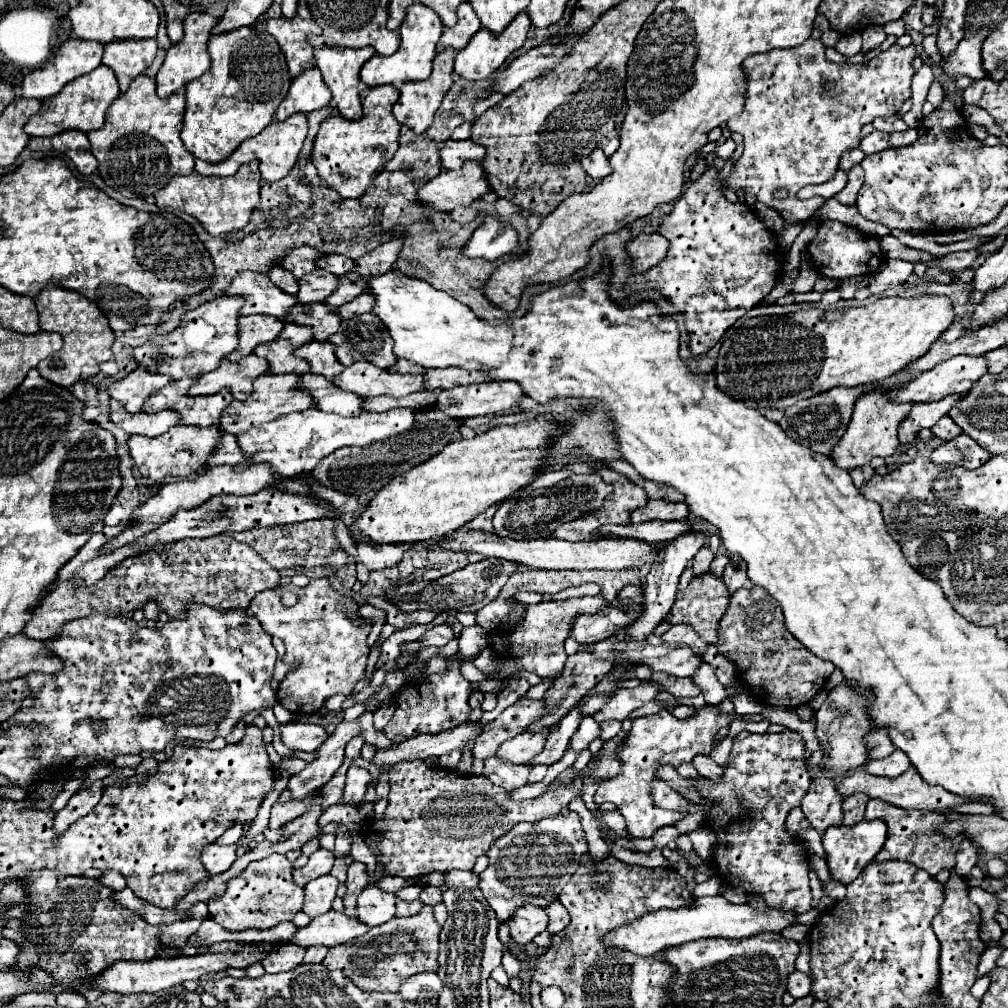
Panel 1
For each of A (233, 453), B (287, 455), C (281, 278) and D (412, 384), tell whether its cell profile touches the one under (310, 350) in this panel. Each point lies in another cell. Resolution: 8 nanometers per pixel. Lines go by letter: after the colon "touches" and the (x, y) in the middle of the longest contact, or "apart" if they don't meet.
A: apart
B: apart
C: apart
D: touches (337, 374)

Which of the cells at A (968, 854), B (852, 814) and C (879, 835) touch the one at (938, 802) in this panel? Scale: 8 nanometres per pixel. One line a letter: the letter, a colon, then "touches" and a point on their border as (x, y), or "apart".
A: apart
B: touches (856, 793)
C: apart

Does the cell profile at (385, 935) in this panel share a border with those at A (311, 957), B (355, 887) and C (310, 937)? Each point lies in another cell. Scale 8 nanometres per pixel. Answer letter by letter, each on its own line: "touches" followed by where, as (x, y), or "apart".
A: touches (325, 954)
B: apart
C: touches (351, 940)

